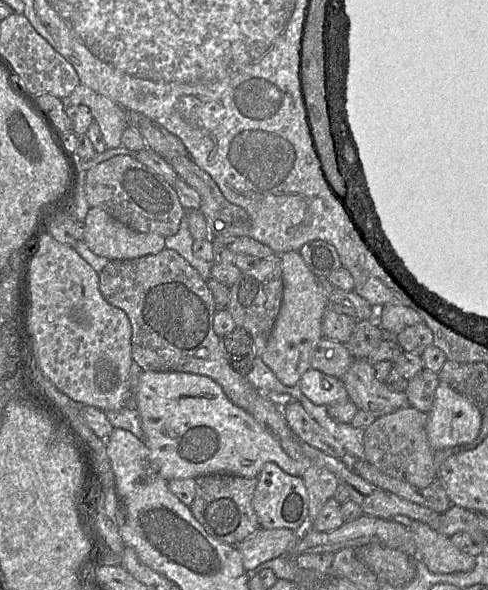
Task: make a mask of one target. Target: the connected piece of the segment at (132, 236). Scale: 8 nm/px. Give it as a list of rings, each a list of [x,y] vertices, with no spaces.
[[[91,207],[85,218],[84,241],[93,253],[109,260],[140,258],[157,254],[166,248],[162,235],[134,231],[96,207]]]

